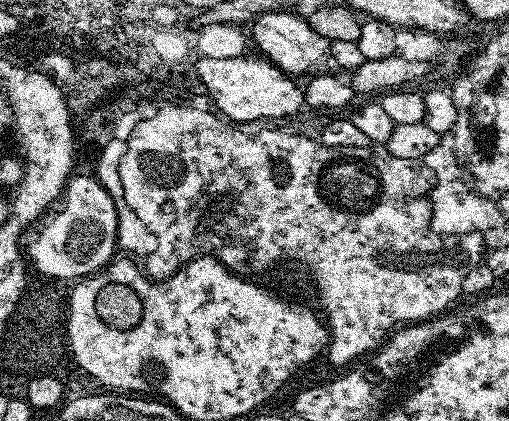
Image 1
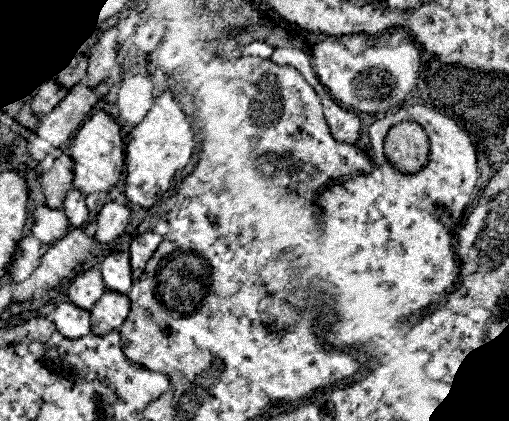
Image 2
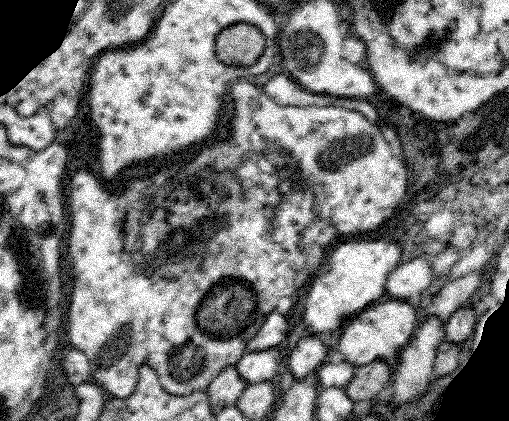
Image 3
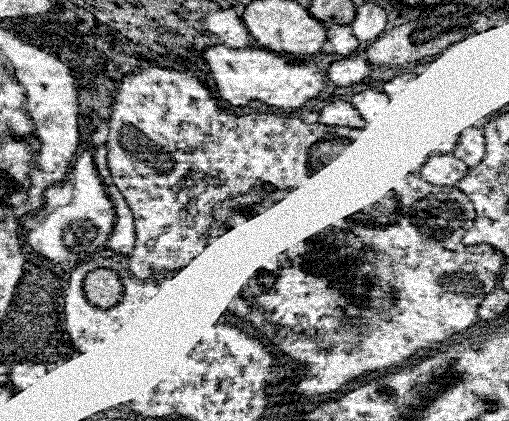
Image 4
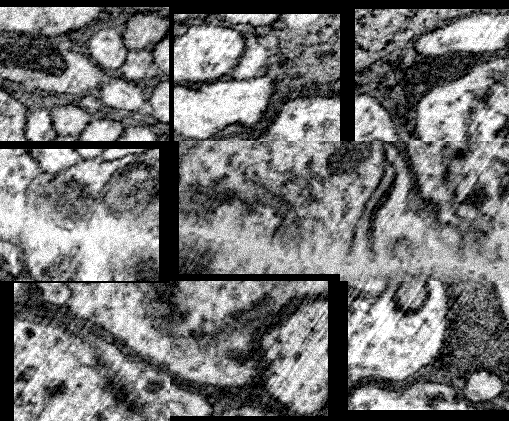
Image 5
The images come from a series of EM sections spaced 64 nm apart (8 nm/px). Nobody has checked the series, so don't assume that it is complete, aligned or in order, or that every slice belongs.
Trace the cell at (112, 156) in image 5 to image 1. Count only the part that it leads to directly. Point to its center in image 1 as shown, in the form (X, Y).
(341, 133)

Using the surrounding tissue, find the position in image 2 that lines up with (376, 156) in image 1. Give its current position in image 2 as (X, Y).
(144, 287)

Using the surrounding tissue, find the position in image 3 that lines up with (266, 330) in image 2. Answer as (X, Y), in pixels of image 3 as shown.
(148, 250)

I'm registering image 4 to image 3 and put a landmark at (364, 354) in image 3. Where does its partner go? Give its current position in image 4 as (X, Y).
(309, 27)

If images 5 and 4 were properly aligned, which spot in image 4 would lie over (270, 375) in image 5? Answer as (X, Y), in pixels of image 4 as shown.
(251, 397)

